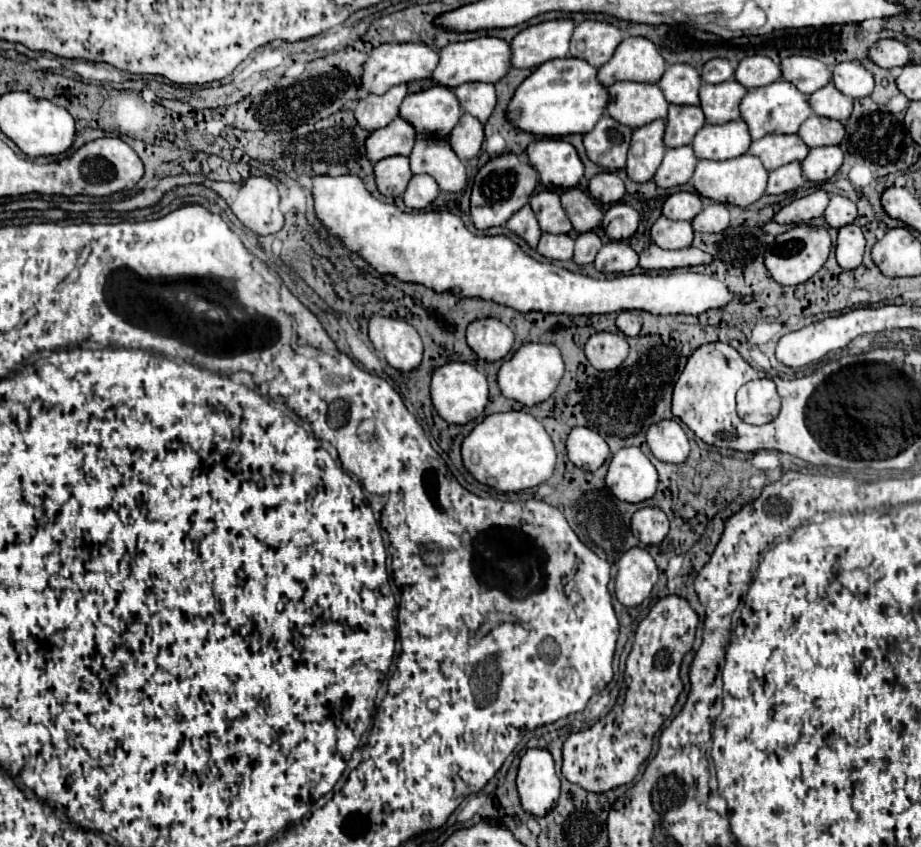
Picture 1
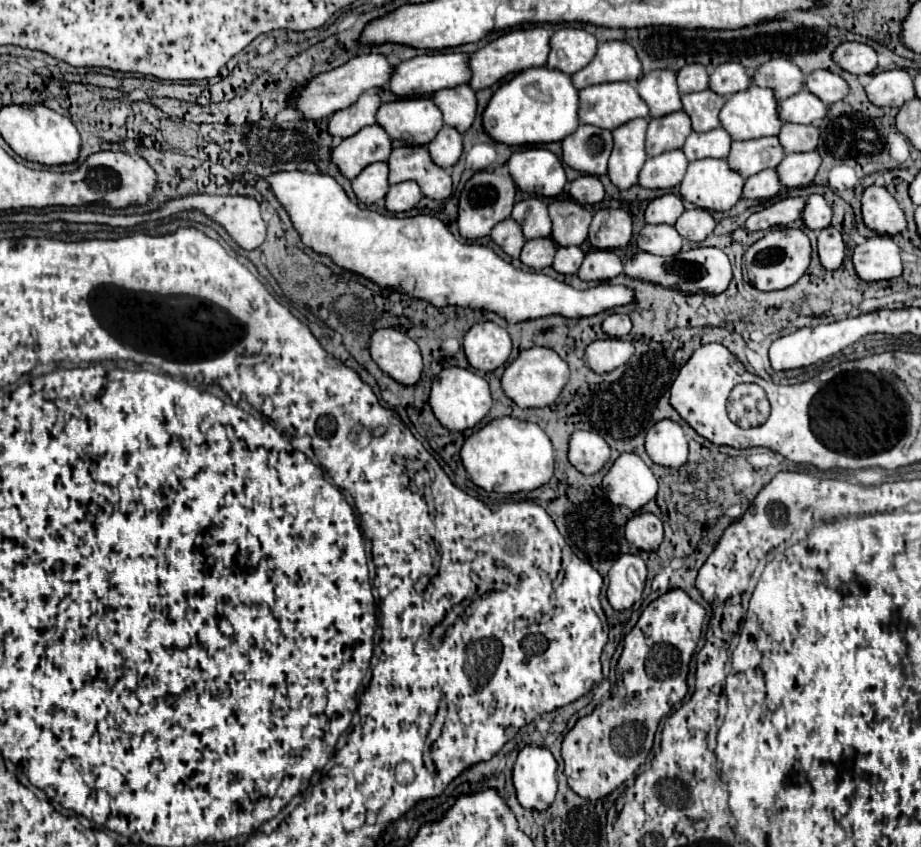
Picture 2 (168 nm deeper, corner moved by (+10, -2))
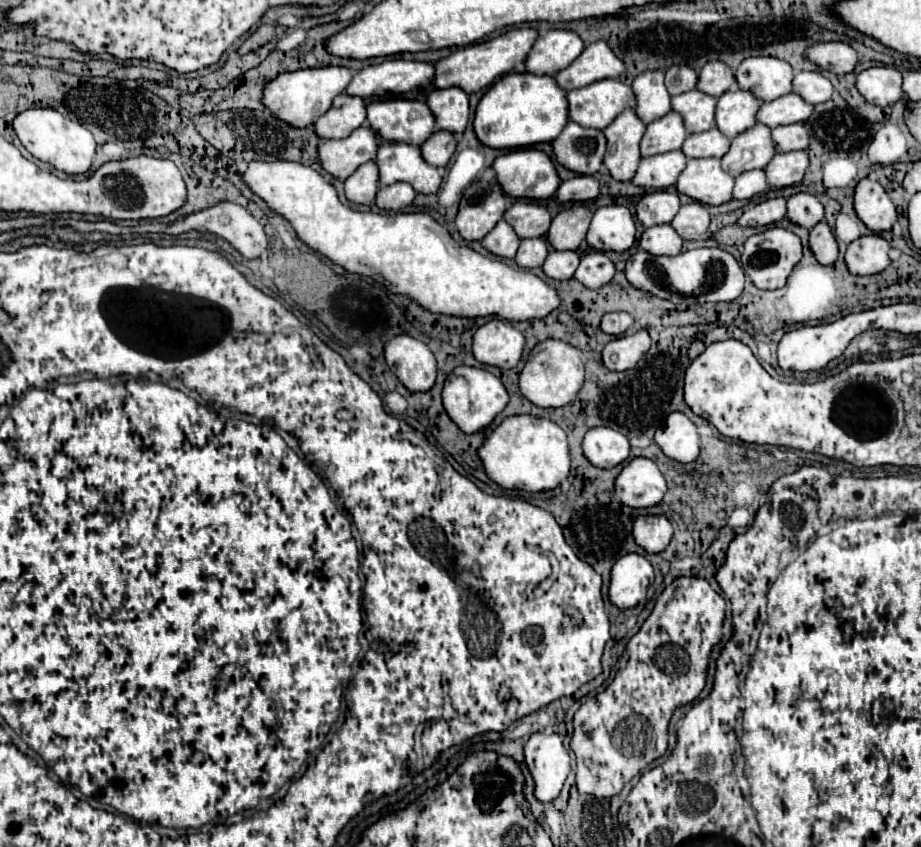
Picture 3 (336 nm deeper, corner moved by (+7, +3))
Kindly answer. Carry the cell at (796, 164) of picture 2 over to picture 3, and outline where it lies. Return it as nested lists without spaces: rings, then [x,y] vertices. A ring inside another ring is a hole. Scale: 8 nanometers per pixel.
[[[779,152],[769,166],[765,166],[765,174],[769,178],[769,184],[775,188],[785,188],[799,184],[803,176],[809,170],[809,152]]]

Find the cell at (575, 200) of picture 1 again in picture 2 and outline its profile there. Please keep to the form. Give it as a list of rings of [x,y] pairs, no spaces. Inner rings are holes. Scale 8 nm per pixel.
[[[572,199],[548,205],[552,219],[552,239],[558,247],[580,245],[588,237],[592,213]]]

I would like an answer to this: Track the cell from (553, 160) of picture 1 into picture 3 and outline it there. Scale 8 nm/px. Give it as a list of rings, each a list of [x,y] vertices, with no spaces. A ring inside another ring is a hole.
[[[525,148],[525,150],[511,150],[507,154],[501,154],[495,162],[493,168],[497,172],[497,180],[501,186],[505,186],[505,194],[511,198],[533,198],[533,200],[545,200],[555,196],[561,178],[557,174],[555,162],[541,150]]]

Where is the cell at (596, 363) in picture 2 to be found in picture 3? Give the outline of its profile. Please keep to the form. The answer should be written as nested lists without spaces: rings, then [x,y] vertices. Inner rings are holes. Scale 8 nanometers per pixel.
[[[639,330],[629,336],[621,336],[605,344],[601,360],[609,370],[629,370],[633,368],[641,356],[649,350],[651,338],[647,330]]]

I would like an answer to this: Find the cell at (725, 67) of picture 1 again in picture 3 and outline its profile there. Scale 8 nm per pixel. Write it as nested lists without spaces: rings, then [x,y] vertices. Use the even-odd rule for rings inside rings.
[[[685,64],[671,66],[665,74],[665,84],[669,86],[671,96],[677,96],[677,94],[683,94],[687,90],[697,88],[697,80],[699,80],[697,70],[693,70],[691,66],[685,66]]]

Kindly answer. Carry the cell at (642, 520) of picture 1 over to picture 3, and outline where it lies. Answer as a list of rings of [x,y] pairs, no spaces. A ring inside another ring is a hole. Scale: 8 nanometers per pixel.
[[[637,516],[633,522],[633,538],[647,552],[661,552],[673,536],[671,522],[661,516]]]

